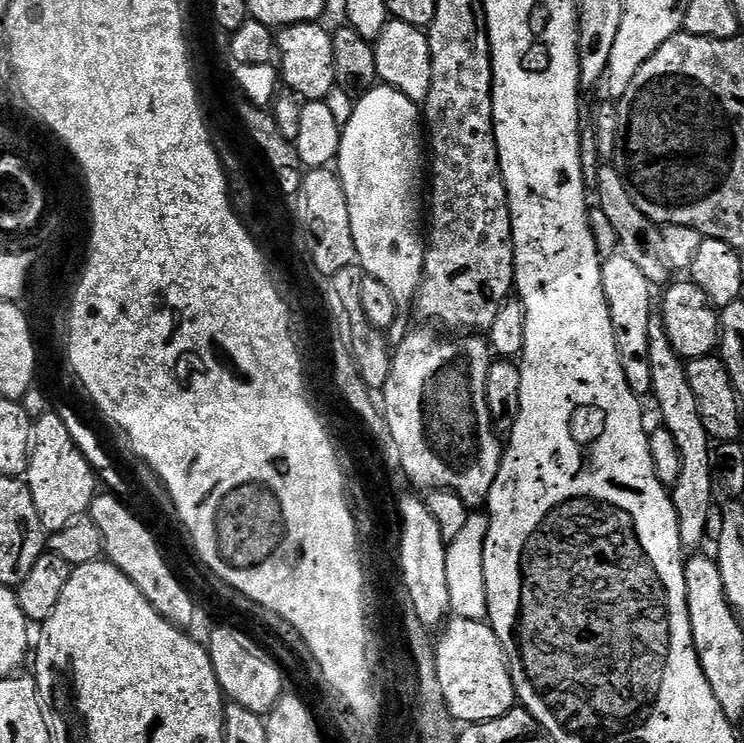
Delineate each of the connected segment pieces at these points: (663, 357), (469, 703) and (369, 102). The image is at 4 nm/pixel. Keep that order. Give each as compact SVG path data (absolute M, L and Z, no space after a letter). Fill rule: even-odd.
M659 314L650 318L650 382L652 383L651 399L660 407L662 427L670 430L678 454L682 460L682 470L678 473L678 482L671 485L670 495L674 510L678 514L678 534L685 549L696 550L700 543L705 543L706 518L709 509L714 505L712 498L712 478L714 482L714 448L706 426L702 426L702 414L698 414L698 400L684 369L686 361L674 350L666 334L664 319Z
M452 618L443 625L440 634L435 641L438 686L442 686L442 698L453 721L464 726L481 724L502 718L502 714L517 707L508 655L504 653L502 642L498 642L498 634L494 634L491 624L483 620Z
M377 86L363 93L355 101L352 109L352 117L348 124L343 125L340 134L340 155L338 157L338 175L342 186L346 190L346 202L350 206L350 230L354 230L354 246L356 247L356 259L367 275L378 278L390 295L394 297L397 309L404 310L404 307L411 305L416 299L417 286L420 284L422 266L424 265L424 250L426 247L425 237L422 235L422 196L420 200L420 179L426 176L426 148L422 143L422 112L406 94L387 86Z

